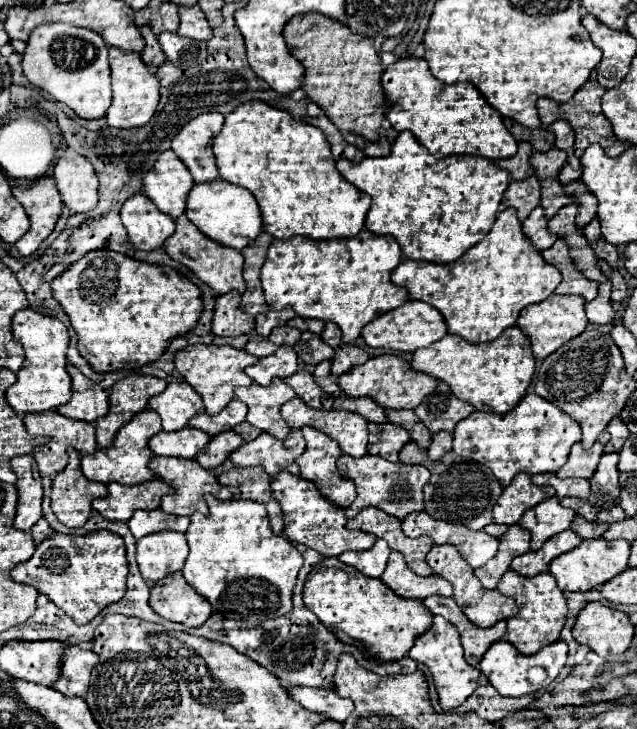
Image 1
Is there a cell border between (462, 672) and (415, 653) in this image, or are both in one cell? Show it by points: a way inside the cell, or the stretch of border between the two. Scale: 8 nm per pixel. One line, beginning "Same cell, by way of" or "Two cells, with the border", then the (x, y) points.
Same cell, by way of (455, 676), (441, 658)

